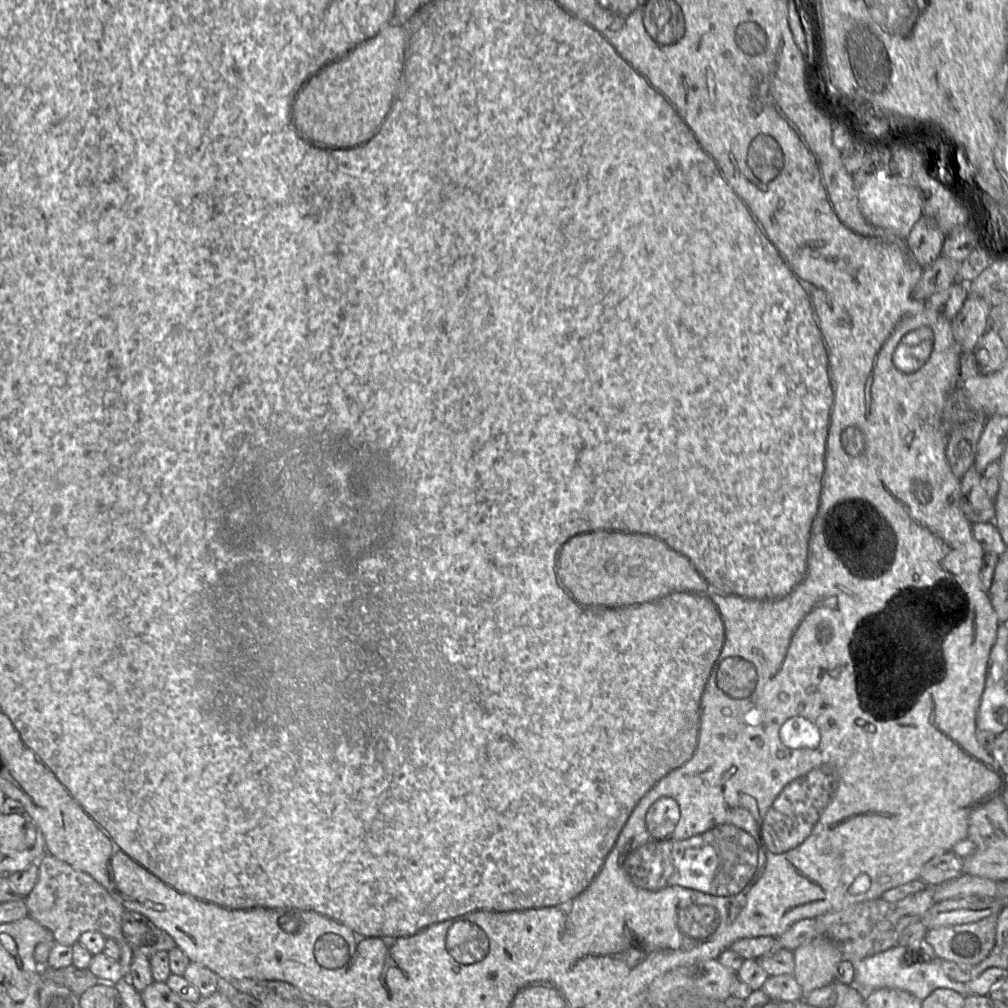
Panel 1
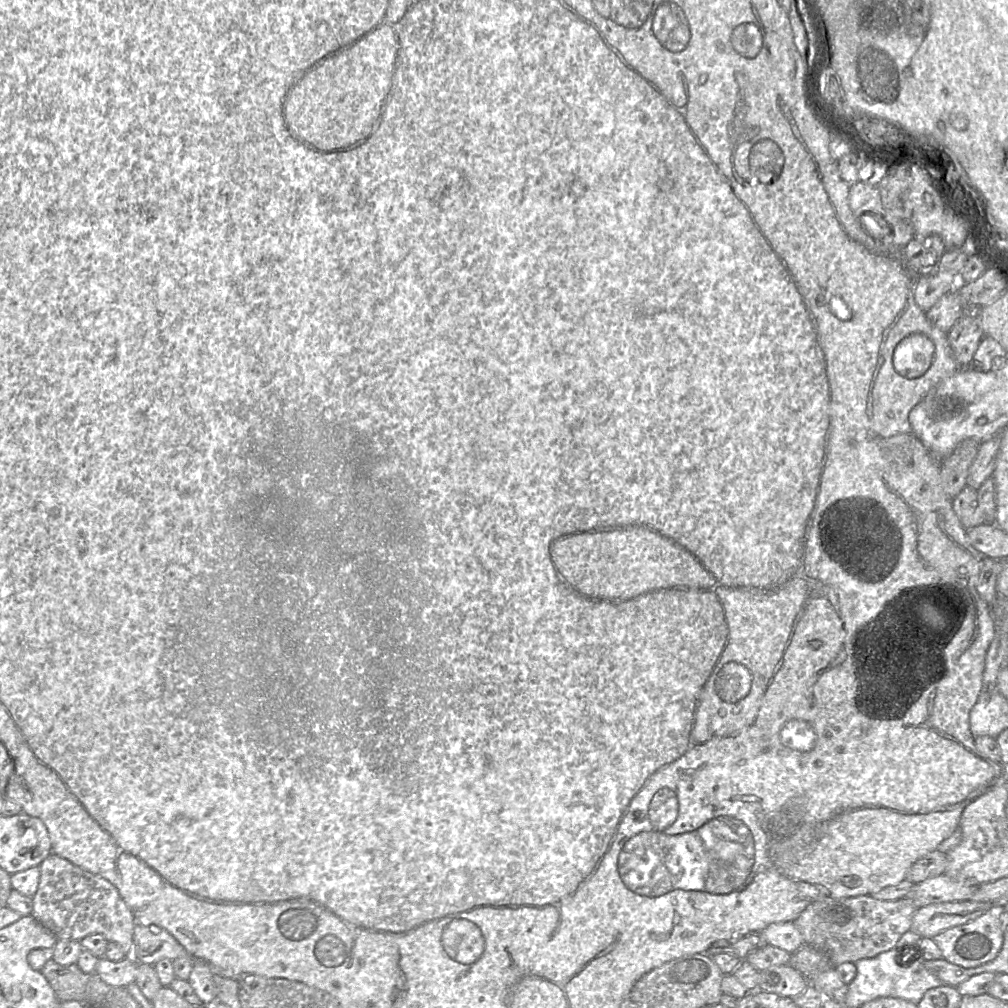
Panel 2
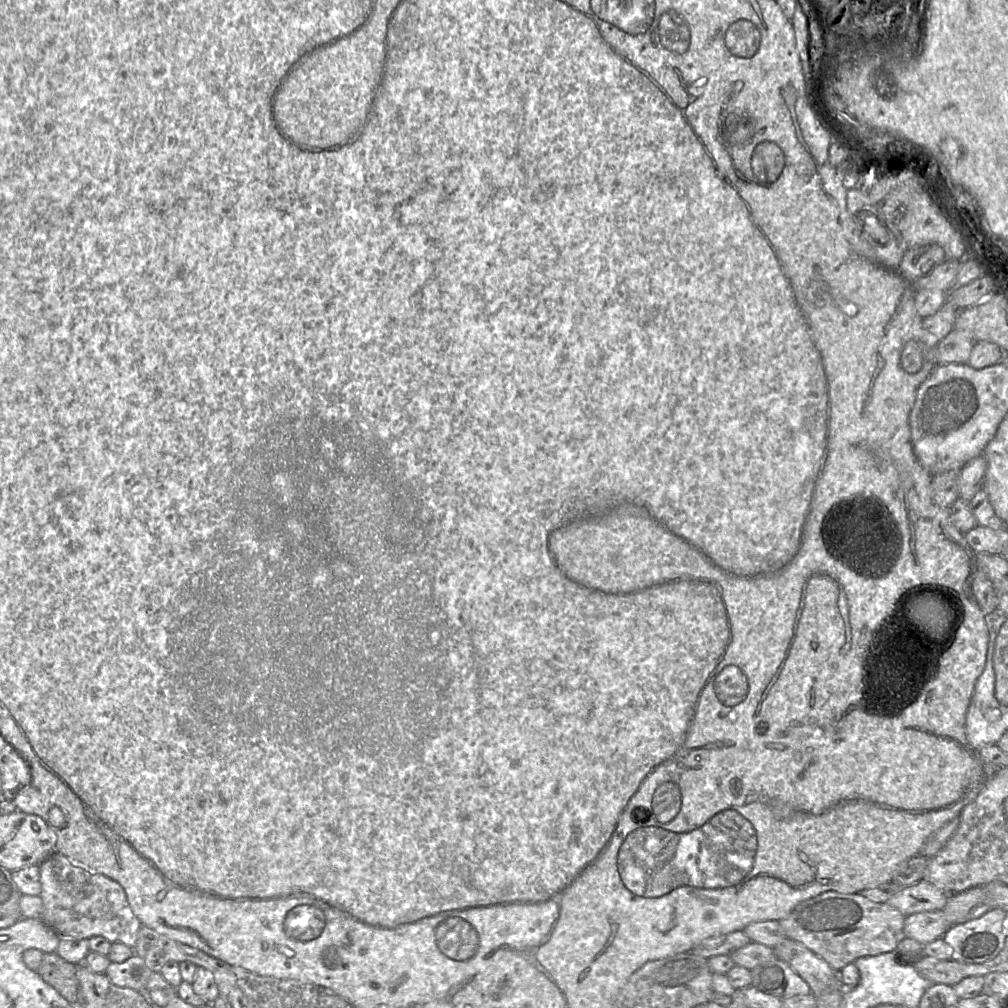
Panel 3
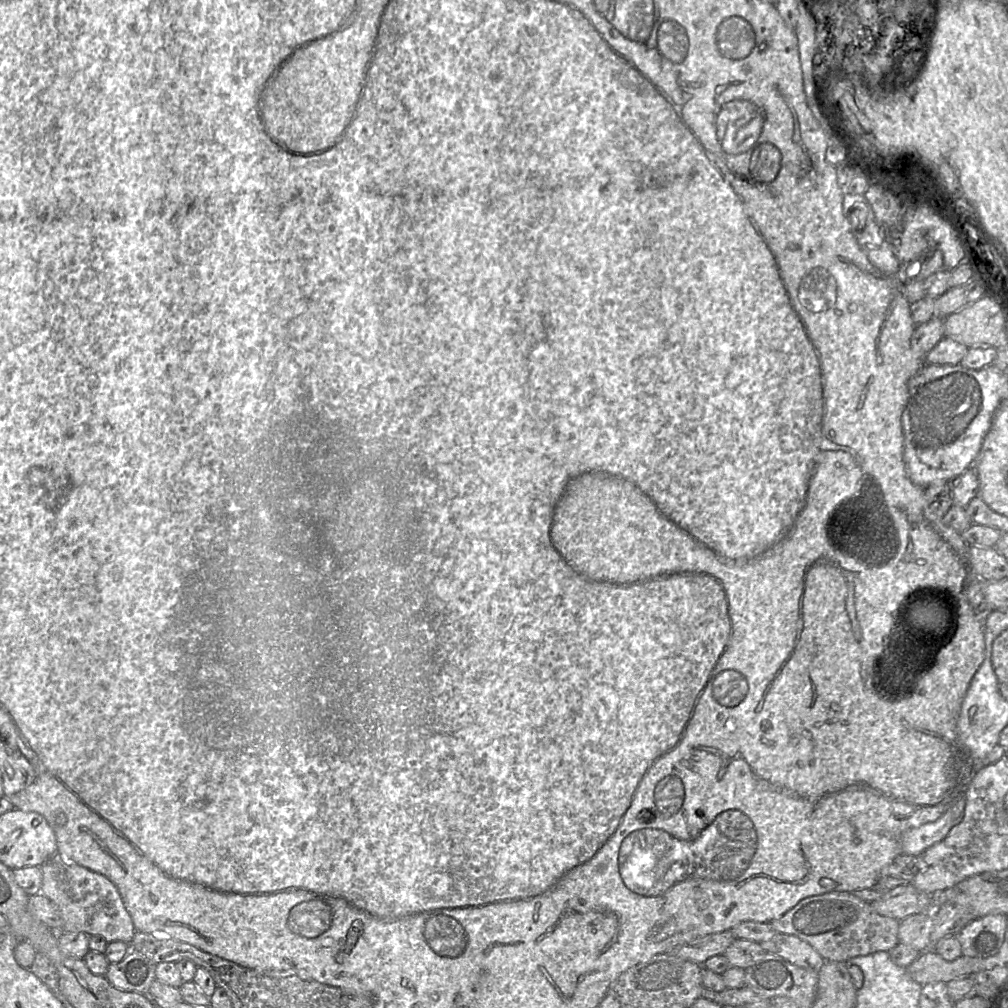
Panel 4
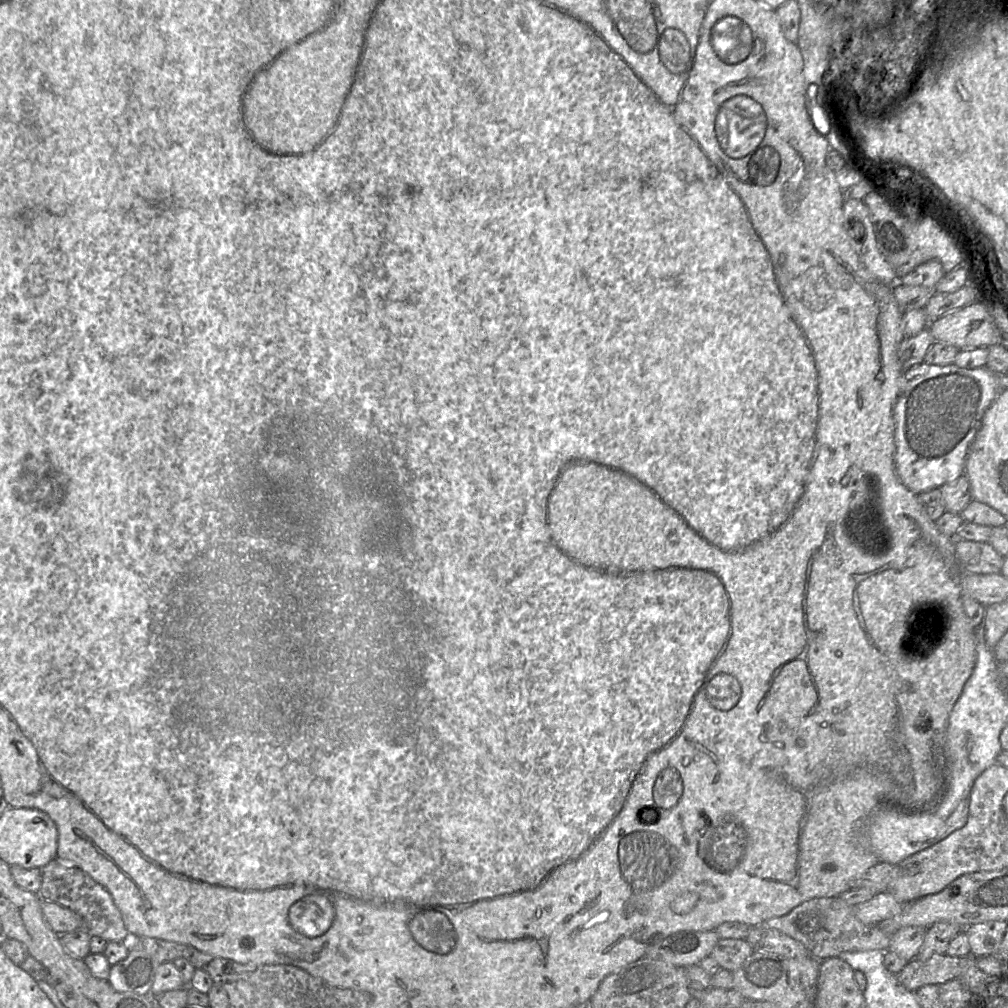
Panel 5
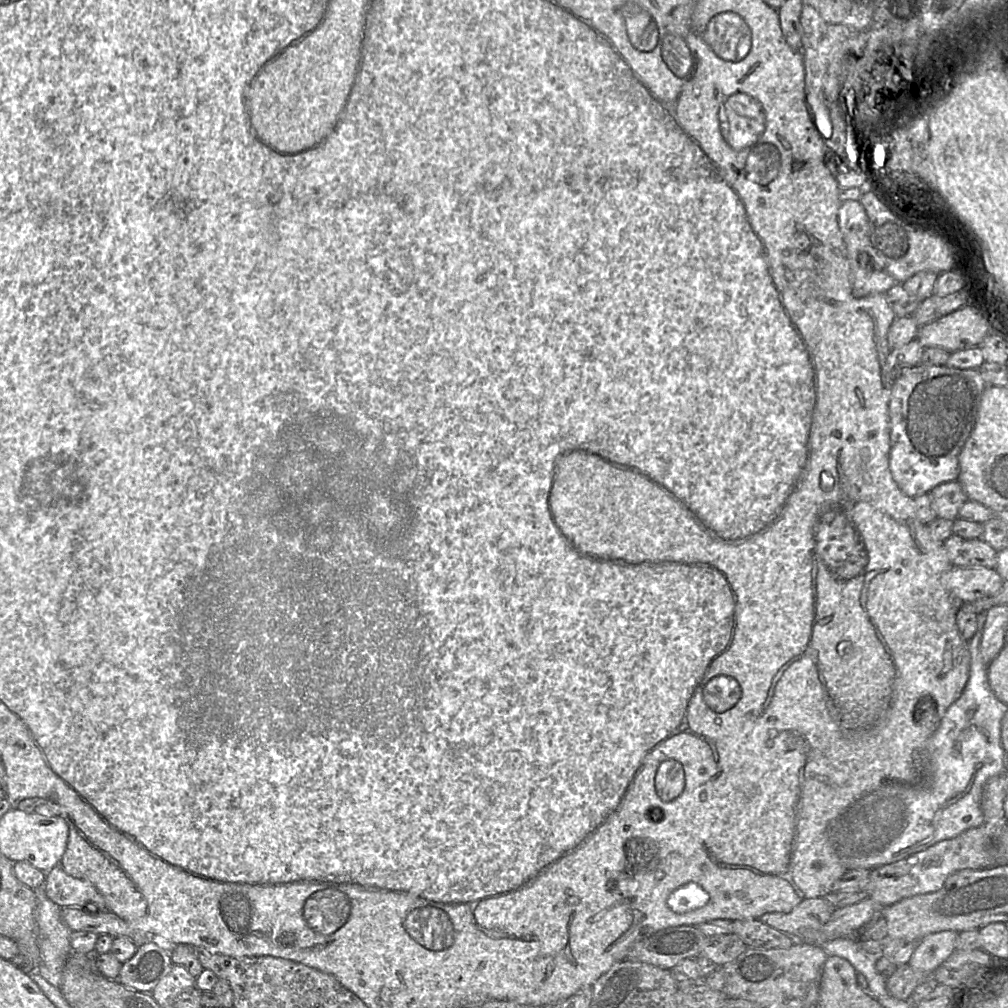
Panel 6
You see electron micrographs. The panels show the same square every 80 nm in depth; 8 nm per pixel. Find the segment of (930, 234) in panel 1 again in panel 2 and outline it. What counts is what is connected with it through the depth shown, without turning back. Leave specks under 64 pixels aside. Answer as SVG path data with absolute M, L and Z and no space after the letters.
M936 235L915 236L902 250L901 260L906 269L915 277L928 275L946 251L942 239Z

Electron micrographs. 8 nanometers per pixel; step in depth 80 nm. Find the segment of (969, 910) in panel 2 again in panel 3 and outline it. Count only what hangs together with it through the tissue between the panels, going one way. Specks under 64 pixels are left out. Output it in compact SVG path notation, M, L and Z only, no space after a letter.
M943 910L919 912L906 916L904 921L905 937L915 939L923 945L943 937L951 927Z

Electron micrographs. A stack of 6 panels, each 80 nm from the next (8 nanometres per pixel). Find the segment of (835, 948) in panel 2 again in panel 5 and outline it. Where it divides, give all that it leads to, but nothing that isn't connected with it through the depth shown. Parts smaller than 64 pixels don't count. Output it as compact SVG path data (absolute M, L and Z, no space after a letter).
M839 897L813 898L805 901L788 914L774 917L765 922L773 929L779 930L801 942L810 955L818 960L839 957L842 952L888 950L892 935L887 935L877 925L862 923L855 915L854 906Z

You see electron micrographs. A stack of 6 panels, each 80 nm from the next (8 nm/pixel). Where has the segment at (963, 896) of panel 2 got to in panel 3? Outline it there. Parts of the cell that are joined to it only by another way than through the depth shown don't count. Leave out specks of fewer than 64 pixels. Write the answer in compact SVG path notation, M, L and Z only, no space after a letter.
M926 880L902 888L886 903L904 916L942 910L949 894Z

